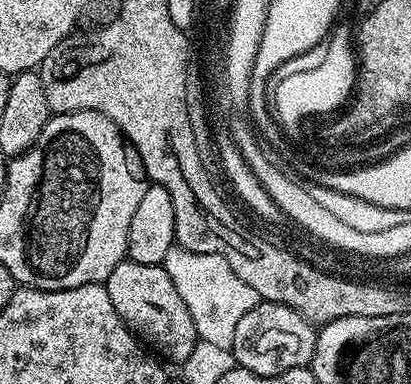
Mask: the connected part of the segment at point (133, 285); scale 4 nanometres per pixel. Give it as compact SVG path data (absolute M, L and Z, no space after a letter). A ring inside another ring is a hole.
M122 261L111 269L103 286L126 327L142 344L150 343L158 356L166 355L179 365L191 354L191 349L195 349L199 341L195 321L191 321L191 313L187 313L187 305L183 305L183 297L179 297L179 289L175 289L175 281L171 281L164 266Z

